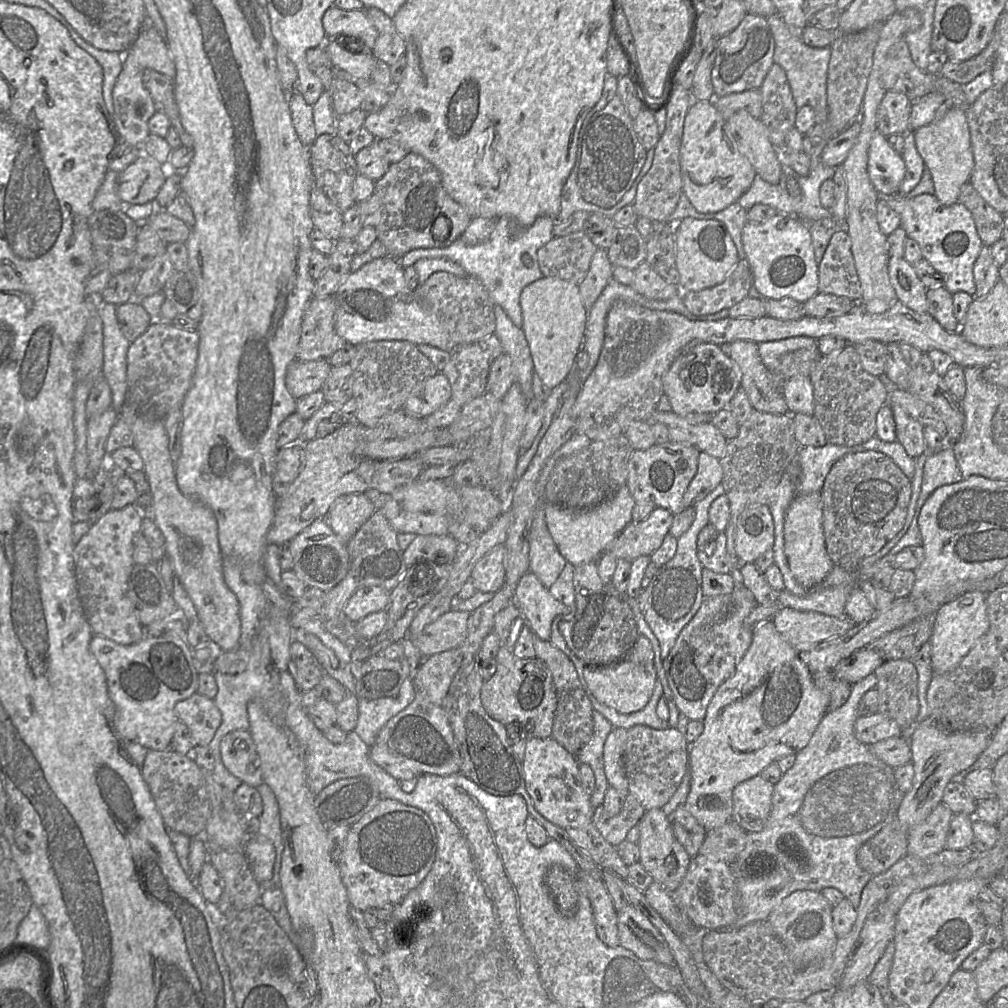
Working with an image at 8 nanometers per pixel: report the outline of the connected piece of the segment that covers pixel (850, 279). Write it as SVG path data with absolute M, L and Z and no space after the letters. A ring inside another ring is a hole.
M846 229L832 235L818 265L818 292L862 301L862 288Z

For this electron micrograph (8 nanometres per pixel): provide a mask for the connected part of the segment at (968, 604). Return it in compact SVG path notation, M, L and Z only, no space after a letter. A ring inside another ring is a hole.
M981 591L967 592L940 607L933 617L931 643L931 666L934 674L953 670L968 654L976 642L989 630L986 610L987 594Z

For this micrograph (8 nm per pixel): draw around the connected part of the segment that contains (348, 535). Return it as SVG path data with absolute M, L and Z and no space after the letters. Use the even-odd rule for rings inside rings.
M366 491L346 494L334 501L326 521L334 533L348 543L376 510L376 505L366 495Z

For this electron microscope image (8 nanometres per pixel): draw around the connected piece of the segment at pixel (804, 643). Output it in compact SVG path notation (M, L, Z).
M781 608L772 622L781 637L797 652L809 651L855 626L847 617L835 618L791 608Z

